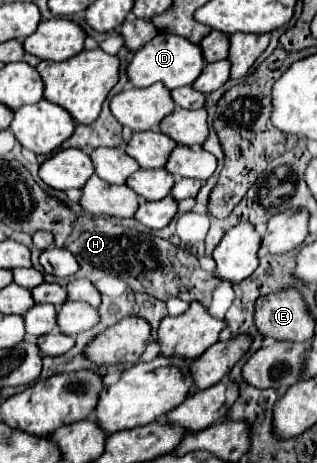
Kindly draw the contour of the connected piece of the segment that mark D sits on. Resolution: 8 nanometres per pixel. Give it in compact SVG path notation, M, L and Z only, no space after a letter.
M160 32L156 38L152 38L144 48L140 48L134 54L134 60L128 66L128 78L136 88L146 88L154 82L162 82L166 88L174 90L180 86L190 86L196 82L196 76L204 70L206 60L200 52L200 46L174 34Z

